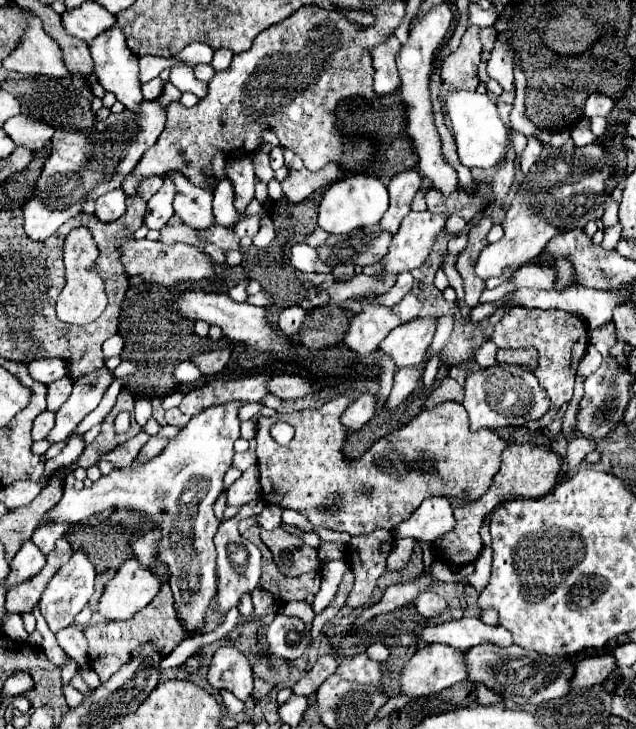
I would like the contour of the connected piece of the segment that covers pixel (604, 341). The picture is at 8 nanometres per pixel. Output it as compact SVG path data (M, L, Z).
M612 319L606 321L604 325L600 325L598 329L590 331L590 343L592 343L602 355L608 355L608 353L610 353L612 345L614 345L614 339L616 339L616 335L614 335L614 321L612 321Z

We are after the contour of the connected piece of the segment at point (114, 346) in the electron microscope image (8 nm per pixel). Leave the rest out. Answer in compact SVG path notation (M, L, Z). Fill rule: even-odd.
M114 335L114 337L110 337L104 343L104 355L106 355L106 359L114 357L114 355L120 355L122 349L124 349L124 337L122 335Z

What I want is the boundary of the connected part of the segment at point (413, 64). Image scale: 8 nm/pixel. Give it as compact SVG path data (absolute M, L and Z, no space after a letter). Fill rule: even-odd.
M442 1L440 5L432 7L428 13L424 13L422 17L418 17L412 27L410 27L410 35L408 41L400 47L398 55L396 55L396 63L398 63L398 71L400 71L400 79L402 79L402 99L406 103L406 115L408 115L408 135L412 137L414 143L414 151L418 155L418 169L422 171L422 175L432 183L432 187L440 189L444 195L450 195L452 191L456 191L456 171L444 161L442 151L440 151L440 137L436 133L434 121L432 121L432 107L430 107L430 91L428 91L428 81L432 75L432 57L436 53L436 49L440 47L440 43L444 41L448 29L452 23L452 9L448 5L448 1Z

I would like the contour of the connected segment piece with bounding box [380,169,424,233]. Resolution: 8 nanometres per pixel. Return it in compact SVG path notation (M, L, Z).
M408 169L398 173L390 185L388 185L388 193L390 193L390 209L384 213L380 225L384 231L396 233L402 219L410 213L410 203L414 199L414 195L422 189L422 181L424 177L420 177L420 173L416 169Z

